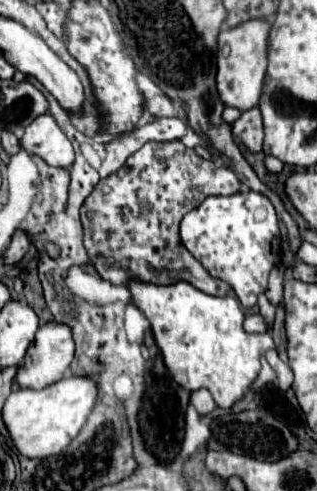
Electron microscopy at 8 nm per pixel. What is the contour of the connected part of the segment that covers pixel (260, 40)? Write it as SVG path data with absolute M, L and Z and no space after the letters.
M249 19L219 33L217 89L225 105L237 107L239 111L247 111L259 103L265 69L267 69L269 29L271 29L269 19Z

